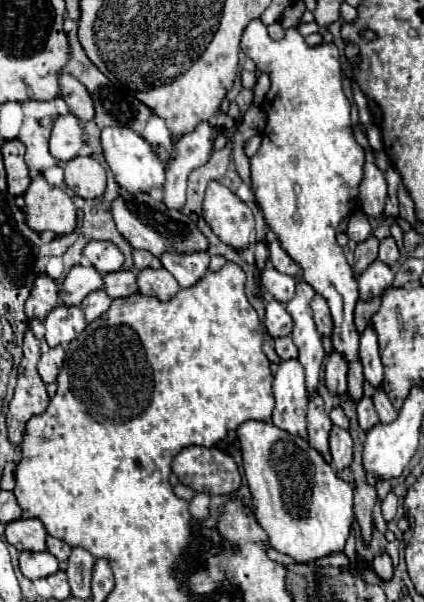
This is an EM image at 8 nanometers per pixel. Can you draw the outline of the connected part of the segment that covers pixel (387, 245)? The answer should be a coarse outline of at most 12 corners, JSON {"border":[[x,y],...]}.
{"border":[[391,235],[379,245],[379,259],[397,263],[399,247]]}

